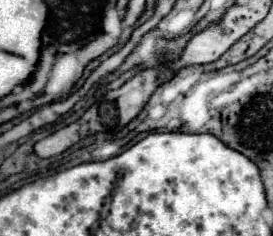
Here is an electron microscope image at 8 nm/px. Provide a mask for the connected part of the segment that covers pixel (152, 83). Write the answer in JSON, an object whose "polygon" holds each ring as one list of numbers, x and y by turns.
{"polygon":[[144,69,136,77,126,81,122,87,112,91,112,101,118,107,120,125,126,125,142,111,142,107,158,87,158,83,160,83,160,73,154,73,154,69]]}

